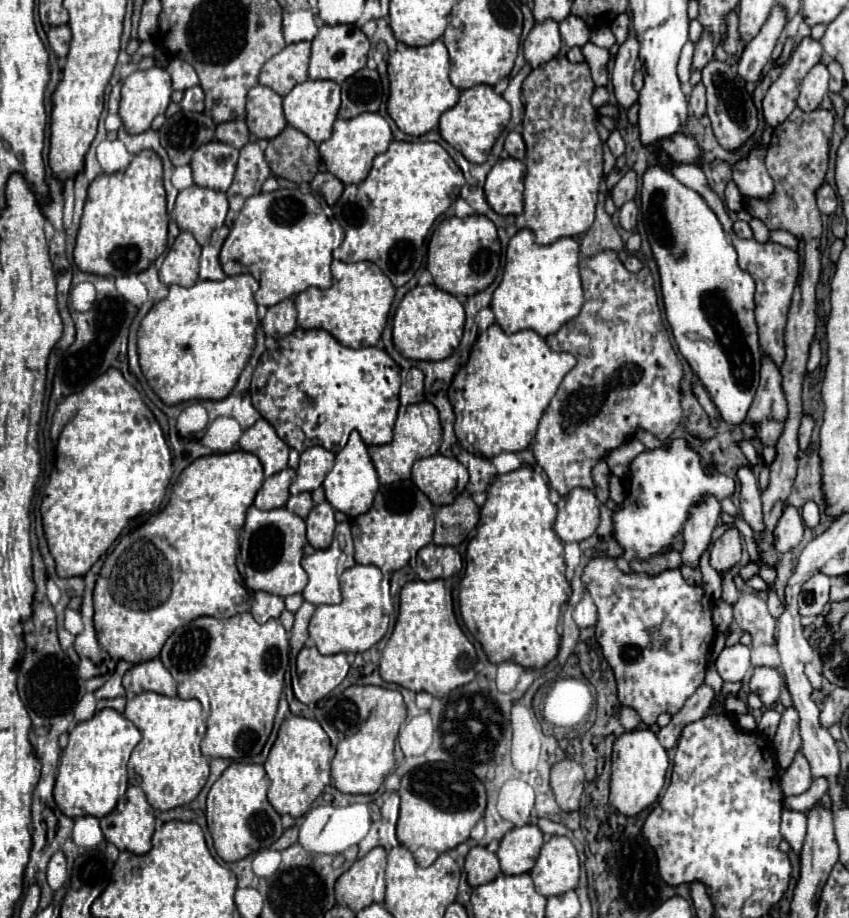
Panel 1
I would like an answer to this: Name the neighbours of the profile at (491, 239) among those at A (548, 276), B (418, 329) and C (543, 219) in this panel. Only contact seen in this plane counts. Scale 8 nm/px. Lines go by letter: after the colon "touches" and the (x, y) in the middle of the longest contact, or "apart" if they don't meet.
A: touches (502, 259)
B: touches (443, 290)
C: apart

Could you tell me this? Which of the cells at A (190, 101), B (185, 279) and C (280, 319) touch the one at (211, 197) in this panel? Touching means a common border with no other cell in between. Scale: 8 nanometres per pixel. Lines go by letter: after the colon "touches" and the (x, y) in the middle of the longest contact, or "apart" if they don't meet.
A: apart
B: touches (193, 237)
C: apart

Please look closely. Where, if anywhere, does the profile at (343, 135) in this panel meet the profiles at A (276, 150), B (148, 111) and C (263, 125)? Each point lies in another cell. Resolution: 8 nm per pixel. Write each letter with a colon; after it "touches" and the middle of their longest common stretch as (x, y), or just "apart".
A: touches (319, 153)
B: apart
C: apart

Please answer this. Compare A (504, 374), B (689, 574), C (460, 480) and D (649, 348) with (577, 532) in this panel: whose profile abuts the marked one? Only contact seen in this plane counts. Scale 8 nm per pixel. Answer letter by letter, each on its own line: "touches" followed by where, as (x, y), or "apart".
A: apart
B: apart
C: apart
D: touches (576, 487)

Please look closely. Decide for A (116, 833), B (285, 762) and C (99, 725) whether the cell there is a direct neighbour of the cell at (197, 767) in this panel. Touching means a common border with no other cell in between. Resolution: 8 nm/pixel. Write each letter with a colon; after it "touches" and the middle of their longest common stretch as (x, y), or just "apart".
A: touches (145, 796)
B: apart
C: touches (134, 747)

